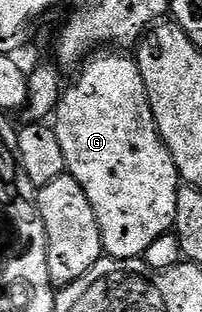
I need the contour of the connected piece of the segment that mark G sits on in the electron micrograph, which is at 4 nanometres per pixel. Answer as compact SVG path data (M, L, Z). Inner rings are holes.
M107 49L88 58L79 73L75 84L72 87L70 84L62 92L53 116L57 141L61 141L61 150L65 152L66 174L74 177L77 185L85 189L85 197L89 197L89 205L93 205L93 213L97 213L104 252L112 259L146 256L149 245L175 226L181 186L179 170L175 168L173 157L157 129L147 86L139 72L139 64L132 56L130 59L127 53Z

